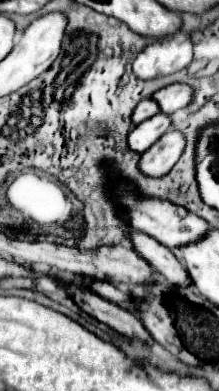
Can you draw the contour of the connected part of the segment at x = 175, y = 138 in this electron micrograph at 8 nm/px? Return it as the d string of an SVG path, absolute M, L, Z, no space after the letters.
M180 131L164 133L150 149L140 155L138 169L146 177L164 177L180 159L184 149L184 137Z

